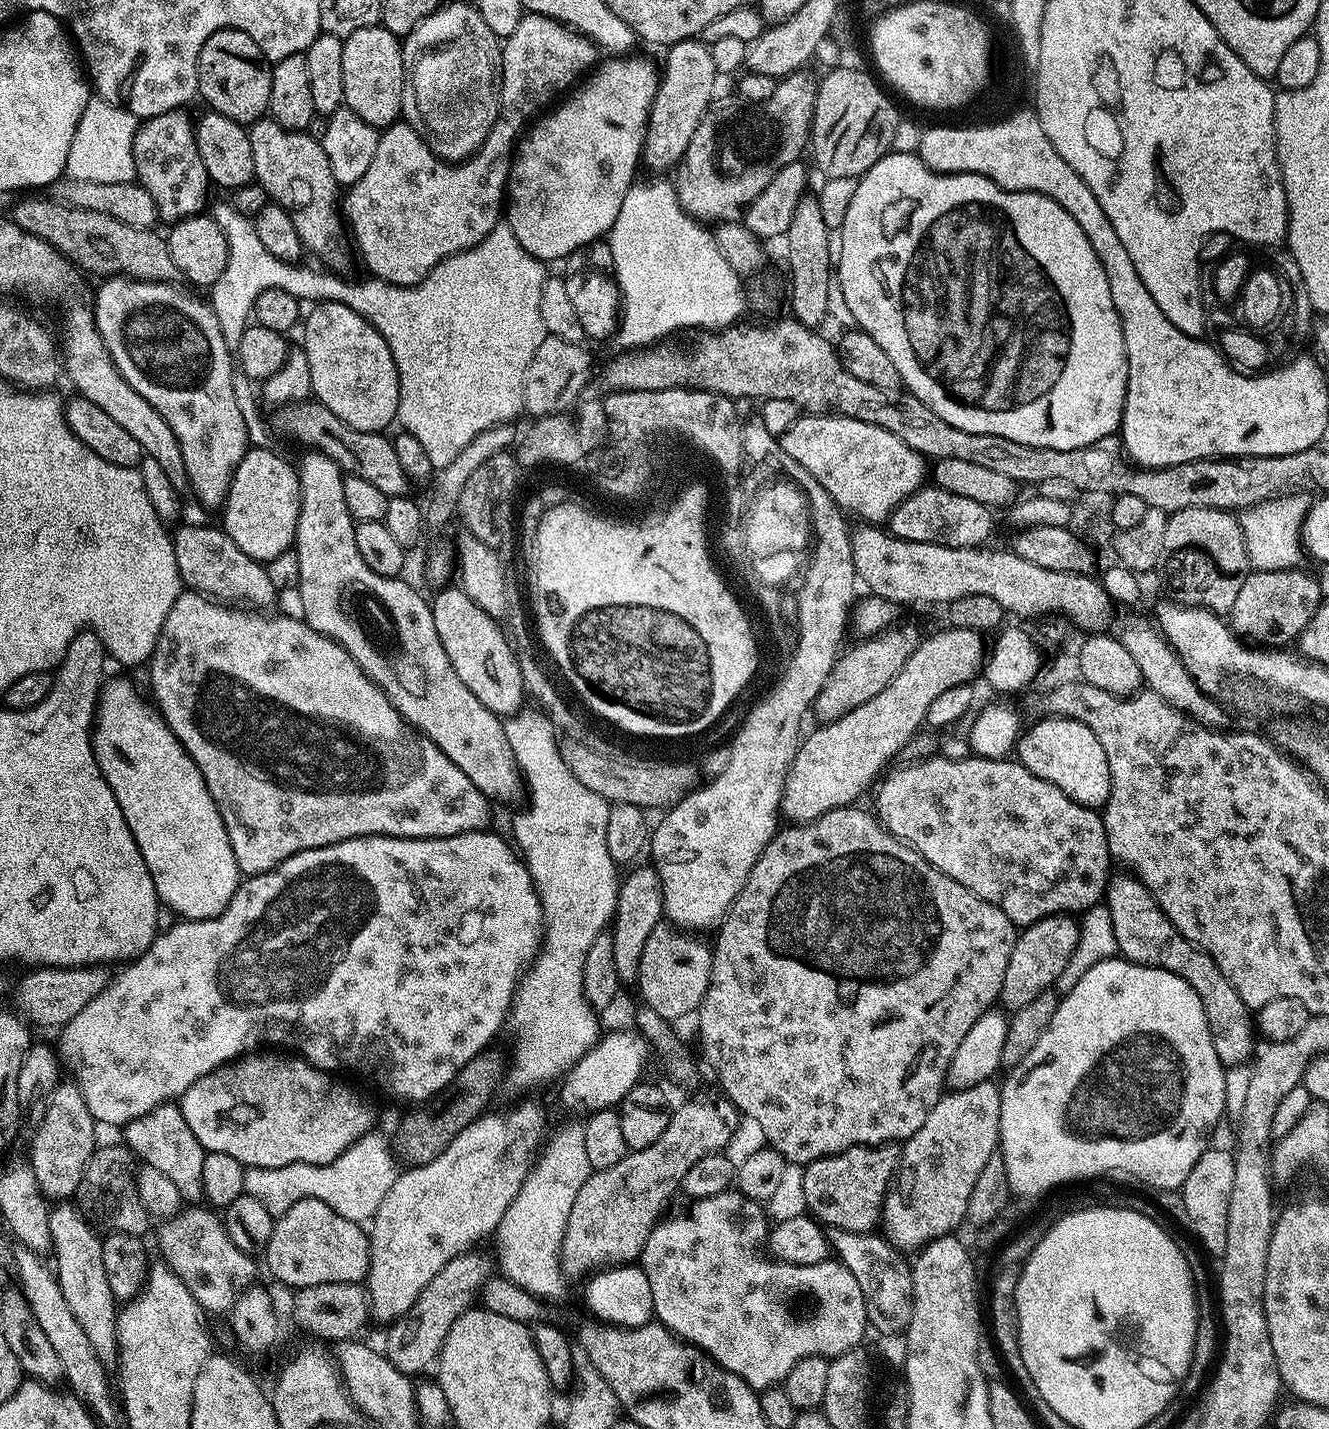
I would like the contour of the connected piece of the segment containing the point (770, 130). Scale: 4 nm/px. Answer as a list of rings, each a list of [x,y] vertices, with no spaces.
[[[797,70],[783,77],[776,89],[765,100],[741,100],[739,95],[717,95],[702,114],[688,144],[683,145],[682,155],[675,169],[674,187],[682,210],[701,222],[724,222],[731,212],[739,213],[768,183],[774,166],[790,164],[805,155],[812,131],[812,107],[816,101],[817,77],[808,70]]]

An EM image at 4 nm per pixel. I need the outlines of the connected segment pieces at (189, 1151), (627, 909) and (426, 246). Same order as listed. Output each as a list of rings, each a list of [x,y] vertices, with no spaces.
[[[179,1103],[160,1104],[150,1110],[150,1114],[142,1114],[142,1118],[134,1118],[129,1124],[123,1125],[122,1132],[123,1143],[132,1151],[133,1157],[157,1167],[158,1171],[166,1174],[174,1185],[178,1186],[184,1202],[200,1202],[205,1199],[202,1188],[202,1162],[205,1151],[198,1138],[194,1138],[194,1130],[190,1130],[186,1118],[182,1118]]]
[[[645,862],[641,868],[635,868],[631,869],[633,872],[628,877],[620,880],[616,915],[610,923],[614,942],[614,966],[622,982],[635,981],[642,962],[642,949],[646,946],[646,938],[650,938],[650,930],[654,930],[654,926],[658,926],[664,916],[664,899],[660,893],[660,879],[655,867]]]
[[[525,14],[525,16],[518,22],[515,30],[513,30],[512,35],[503,41],[500,54],[500,113],[494,122],[494,126],[490,130],[490,134],[485,138],[484,144],[481,148],[477,149],[473,155],[469,156],[466,160],[449,163],[449,161],[442,160],[440,157],[432,153],[432,147],[430,147],[430,145],[425,142],[424,137],[418,135],[409,124],[397,122],[395,124],[389,124],[387,128],[383,129],[383,131],[379,133],[377,153],[374,154],[374,160],[370,163],[370,168],[366,170],[366,174],[362,176],[360,181],[347,189],[346,194],[348,194],[348,197],[346,197],[345,200],[343,197],[342,200],[343,215],[346,217],[347,223],[348,220],[352,223],[352,232],[350,228],[350,236],[354,241],[355,251],[356,248],[360,251],[360,256],[364,259],[365,266],[372,271],[369,273],[371,273],[377,280],[385,280],[391,284],[409,288],[411,284],[418,284],[420,281],[425,280],[430,274],[430,270],[434,270],[434,266],[438,266],[438,262],[442,262],[448,256],[453,256],[456,252],[465,252],[467,248],[473,248],[475,244],[482,242],[484,236],[490,234],[492,227],[494,227],[494,225],[501,219],[502,201],[506,196],[506,185],[512,166],[512,156],[510,153],[515,149],[518,143],[518,137],[525,131],[526,125],[533,119],[533,117],[543,113],[545,109],[549,107],[548,100],[553,99],[552,101],[555,101],[561,94],[567,93],[569,89],[571,89],[573,85],[575,85],[577,81],[579,81],[581,77],[583,77],[585,73],[597,63],[596,56],[598,57],[598,49],[596,45],[580,35],[579,32],[574,32],[571,29],[564,27],[564,25],[557,23],[556,20],[549,19],[548,16]]]

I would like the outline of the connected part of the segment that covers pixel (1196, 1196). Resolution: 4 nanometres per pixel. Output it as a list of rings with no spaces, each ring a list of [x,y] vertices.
[[[1209,1146],[1194,1162],[1194,1170],[1186,1174],[1182,1189],[1184,1212],[1192,1223],[1192,1232],[1197,1236],[1199,1247],[1205,1253],[1213,1252],[1216,1258],[1223,1257],[1226,1250],[1226,1226],[1230,1214],[1230,1190],[1234,1190],[1234,1155],[1224,1148]]]

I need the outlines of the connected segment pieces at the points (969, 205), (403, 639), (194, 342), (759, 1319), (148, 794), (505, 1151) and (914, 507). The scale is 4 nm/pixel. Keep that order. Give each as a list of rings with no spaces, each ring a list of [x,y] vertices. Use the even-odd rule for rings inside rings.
[[[892,150],[855,181],[838,235],[840,257],[834,260],[834,276],[840,279],[840,296],[849,314],[856,319],[855,327],[870,334],[886,350],[890,362],[894,362],[894,370],[898,370],[901,385],[934,410],[942,422],[950,422],[958,430],[970,430],[970,434],[998,434],[998,438],[1010,438],[1010,442],[1050,450],[1090,446],[1090,442],[1098,442],[1119,429],[1128,385],[1122,322],[1114,298],[1110,298],[1110,282],[1106,282],[1106,270],[1102,270],[1094,246],[1082,234],[1082,226],[1058,202],[1037,192],[1007,192],[978,174],[935,172],[920,161],[919,155]]]
[[[308,450],[303,454],[305,456],[301,458],[300,464],[298,460],[298,471],[300,473],[300,513],[298,514],[294,550],[298,554],[298,578],[300,579],[298,593],[300,592],[300,608],[304,611],[302,613],[304,623],[342,645],[350,654],[350,658],[354,658],[354,662],[358,662],[360,669],[386,693],[388,700],[398,710],[401,718],[407,724],[412,725],[413,728],[423,733],[423,735],[428,736],[430,742],[434,742],[434,746],[438,746],[438,750],[442,750],[442,754],[446,754],[446,758],[450,758],[450,762],[454,762],[454,766],[458,766],[458,770],[462,770],[462,774],[466,774],[466,778],[470,778],[470,782],[474,782],[474,786],[478,786],[478,790],[482,790],[482,794],[487,796],[489,801],[496,802],[496,800],[501,800],[502,803],[508,804],[511,800],[518,799],[519,796],[521,799],[526,785],[521,777],[520,767],[516,765],[516,759],[510,750],[510,744],[506,742],[504,720],[486,706],[482,706],[482,702],[478,702],[478,698],[474,698],[474,694],[470,694],[470,690],[466,690],[466,686],[462,682],[462,678],[458,678],[454,666],[450,666],[450,658],[446,658],[446,650],[442,650],[442,638],[438,638],[438,629],[434,627],[434,614],[432,613],[431,603],[427,599],[423,600],[404,581],[404,578],[374,574],[374,570],[370,570],[370,566],[366,566],[366,562],[362,562],[362,554],[358,554],[358,546],[354,542],[357,521],[353,520],[351,514],[348,513],[346,498],[342,494],[342,482],[346,475],[345,472],[340,469],[338,462],[334,462],[326,454],[315,450]]]
[[[114,275],[102,284],[96,292],[94,319],[114,366],[130,387],[138,390],[138,394],[162,414],[166,426],[174,430],[174,438],[178,438],[178,446],[182,446],[191,495],[196,495],[202,507],[219,509],[228,497],[232,475],[248,452],[250,441],[246,422],[242,422],[242,410],[238,410],[238,398],[234,398],[234,356],[218,326],[211,303],[204,301],[203,304],[198,297],[175,288],[177,285],[172,282]]]
[[[729,1190],[722,1194],[714,1194],[710,1198],[702,1198],[691,1205],[689,1212],[680,1212],[677,1216],[665,1215],[656,1221],[654,1230],[650,1230],[650,1238],[646,1238],[646,1246],[642,1250],[638,1264],[643,1268],[646,1278],[650,1282],[650,1294],[652,1295],[652,1311],[655,1319],[664,1324],[670,1331],[679,1336],[681,1340],[688,1341],[695,1348],[707,1352],[716,1363],[726,1370],[738,1374],[751,1387],[763,1390],[779,1385],[790,1374],[794,1362],[804,1356],[822,1356],[831,1358],[840,1356],[843,1352],[849,1352],[861,1343],[864,1331],[869,1331],[870,1323],[867,1316],[866,1302],[863,1301],[862,1289],[854,1275],[840,1260],[829,1258],[802,1266],[801,1264],[786,1264],[783,1260],[765,1258],[756,1253],[756,1247],[762,1244],[762,1228],[760,1232],[760,1208],[761,1201],[751,1200],[740,1193],[739,1190]]]
[[[105,679],[104,686],[100,689],[100,699],[96,702],[96,718],[92,730],[94,758],[98,762],[98,770],[102,774],[102,778],[106,778],[106,786],[110,786],[110,790],[114,790],[114,798],[118,798],[118,806],[122,806],[122,818],[126,818],[126,826],[130,826],[130,834],[134,834],[134,842],[138,842],[138,850],[150,870],[150,878],[154,878],[154,890],[161,905],[168,907],[169,904],[177,912],[177,917],[185,920],[209,920],[222,914],[222,910],[226,910],[233,894],[242,883],[242,873],[234,858],[234,850],[230,846],[230,838],[226,834],[222,814],[218,814],[218,806],[206,786],[206,778],[202,778],[202,770],[198,770],[194,758],[190,758],[190,754],[182,746],[182,742],[178,742],[174,730],[170,730],[164,717],[149,701],[148,704],[140,697],[139,690],[130,681]]]
[[[524,1100],[521,1104],[514,1105],[505,1116],[491,1112],[489,1111],[474,1122],[470,1122],[470,1126],[466,1126],[466,1130],[462,1130],[462,1134],[458,1134],[458,1138],[454,1138],[454,1142],[450,1142],[450,1146],[446,1146],[446,1150],[442,1150],[442,1154],[438,1154],[438,1158],[434,1158],[425,1164],[409,1167],[407,1169],[409,1172],[401,1171],[397,1175],[394,1186],[390,1186],[386,1198],[382,1198],[382,1206],[378,1206],[378,1210],[372,1215],[370,1221],[371,1260],[366,1277],[366,1287],[370,1301],[370,1316],[373,1321],[381,1320],[384,1326],[388,1326],[399,1320],[401,1316],[405,1316],[414,1306],[418,1294],[422,1294],[422,1290],[430,1282],[430,1278],[434,1278],[434,1274],[438,1274],[438,1270],[442,1270],[442,1266],[446,1266],[446,1262],[450,1262],[455,1256],[461,1256],[463,1252],[475,1249],[479,1240],[484,1240],[487,1236],[489,1239],[495,1233],[498,1222],[502,1222],[502,1214],[506,1214],[510,1202],[514,1202],[522,1182],[532,1168],[534,1157],[545,1143],[544,1112],[532,1100]]]
[[[922,486],[893,510],[886,521],[886,528],[892,535],[910,542],[930,542],[951,548],[979,548],[992,532],[992,516],[993,509],[987,508],[982,502],[974,502],[974,498],[962,498],[962,494],[950,494],[935,486]]]

